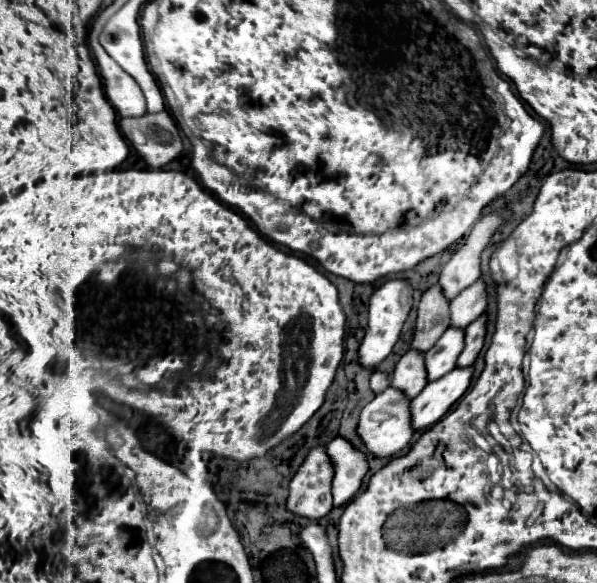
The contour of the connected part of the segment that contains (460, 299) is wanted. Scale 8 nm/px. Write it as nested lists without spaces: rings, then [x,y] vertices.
[[[479,279],[451,301],[451,325],[467,327],[469,323],[473,323],[485,311],[487,301],[489,301],[489,285],[485,279]]]

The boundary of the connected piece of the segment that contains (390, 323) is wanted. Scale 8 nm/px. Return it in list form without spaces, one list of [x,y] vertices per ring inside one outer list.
[[[389,279],[369,299],[369,325],[359,347],[359,363],[365,367],[379,367],[379,363],[393,351],[401,329],[413,307],[413,285],[407,279]]]

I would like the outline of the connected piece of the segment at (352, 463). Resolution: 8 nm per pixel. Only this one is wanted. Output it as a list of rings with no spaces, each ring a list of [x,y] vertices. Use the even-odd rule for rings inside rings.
[[[335,437],[327,445],[327,453],[333,459],[337,471],[333,479],[333,505],[345,505],[361,487],[369,473],[367,455],[351,445],[345,437]]]

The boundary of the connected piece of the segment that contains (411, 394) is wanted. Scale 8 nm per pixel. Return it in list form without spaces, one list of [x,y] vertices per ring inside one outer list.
[[[411,349],[407,351],[395,371],[393,371],[393,387],[401,389],[409,399],[415,399],[421,389],[427,385],[427,369],[425,369],[425,353]]]

